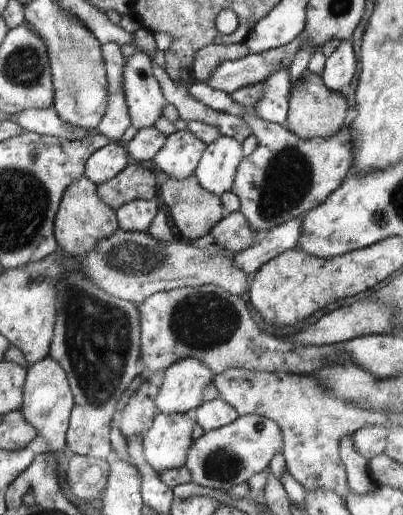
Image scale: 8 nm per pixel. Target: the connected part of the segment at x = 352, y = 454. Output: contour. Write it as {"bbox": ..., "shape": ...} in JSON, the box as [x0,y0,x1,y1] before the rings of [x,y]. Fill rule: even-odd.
{"bbox":[338,435,374,495],"shape":[[[345,435],[338,442],[338,455],[340,456],[347,479],[347,489],[354,495],[366,495],[374,491],[371,475],[368,473],[367,461],[354,451],[350,435]]]}

